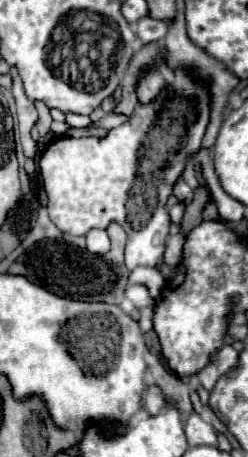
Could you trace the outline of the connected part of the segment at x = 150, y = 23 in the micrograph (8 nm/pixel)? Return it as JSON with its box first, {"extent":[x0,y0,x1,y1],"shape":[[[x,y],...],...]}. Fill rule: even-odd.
{"extent":[136,16,168,44],"shape":[[[146,16],[146,18],[140,18],[136,22],[136,34],[142,40],[142,44],[162,40],[166,36],[166,32],[168,32],[168,22],[166,20],[156,20],[152,16]]]}

